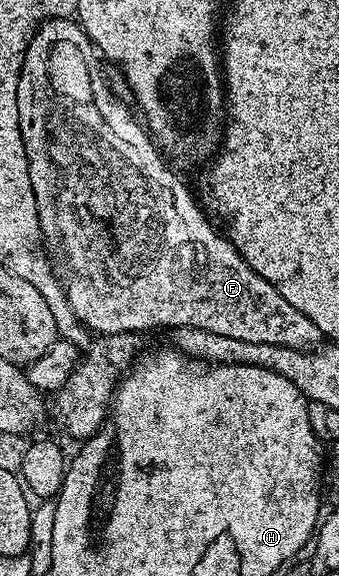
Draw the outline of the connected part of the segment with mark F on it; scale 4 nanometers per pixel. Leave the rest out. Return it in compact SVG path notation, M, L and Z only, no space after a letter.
M49 18L37 27L37 31L33 33L33 38L29 42L17 93L21 139L23 148L27 152L27 168L31 176L31 188L35 192L37 201L41 236L55 263L55 270L65 289L67 300L70 301L71 309L78 320L97 336L137 334L142 332L141 330L157 330L160 326L169 326L168 328L186 326L187 328L203 328L219 336L231 336L231 340L247 340L247 344L271 344L304 351L316 347L323 338L319 328L311 324L309 315L287 304L287 300L283 300L283 296L279 296L279 292L267 280L263 280L263 276L259 276L259 272L255 272L255 268L251 268L247 260L243 260L241 251L233 247L228 237L220 229L217 231L205 219L206 211L204 209L201 211L197 207L192 192L169 171L168 166L161 159L162 151L154 142L150 131L140 121L137 123L133 119L132 112L113 95L112 88L105 83L105 74L101 71L97 58L99 59L98 51L80 22L73 18Z

